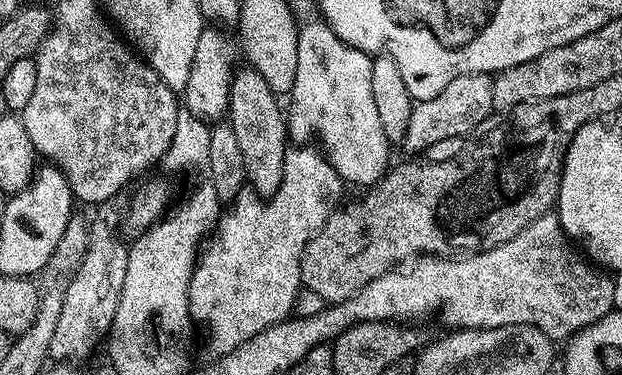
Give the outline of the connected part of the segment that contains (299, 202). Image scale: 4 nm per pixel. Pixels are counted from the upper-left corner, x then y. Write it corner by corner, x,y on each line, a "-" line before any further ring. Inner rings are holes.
290,146
284,158
284,176
276,194
259,196
253,190
244,190
218,217
212,235
197,253
194,273
191,276
188,302
191,321
206,327
210,335
210,348
215,357
235,352
256,334
268,330
273,324
291,319
298,294
302,291
302,255
304,246
324,226
330,213
335,211
334,199
342,192
339,169
317,147

